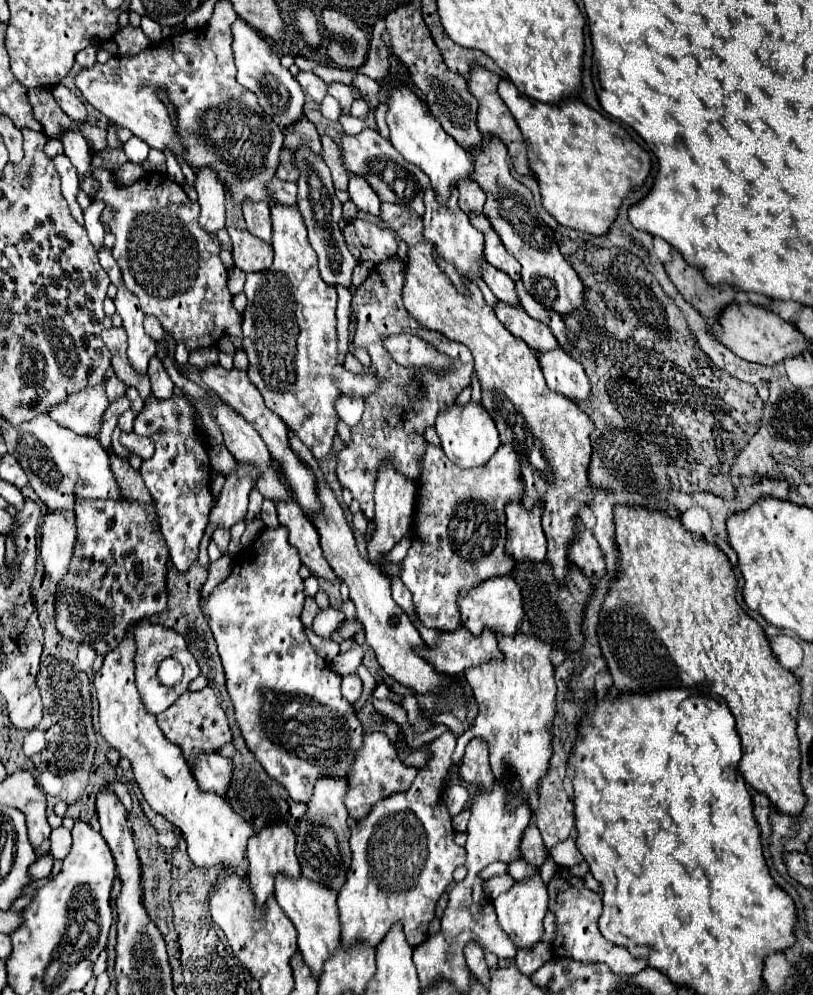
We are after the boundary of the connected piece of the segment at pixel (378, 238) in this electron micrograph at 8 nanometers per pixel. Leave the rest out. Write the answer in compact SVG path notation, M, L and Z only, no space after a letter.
M355 217L341 229L341 233L357 263L373 261L379 265L397 255L397 235L373 219Z

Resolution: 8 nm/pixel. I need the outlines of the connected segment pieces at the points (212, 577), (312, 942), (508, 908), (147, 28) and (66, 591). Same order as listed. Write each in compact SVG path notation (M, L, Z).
M222 556L219 560L210 562L208 578L201 592L201 605L205 602L205 599L210 595L211 591L221 583L221 581L226 579L227 575L231 572L231 567L233 567L233 561L228 556Z
M275 877L275 899L287 917L293 921L297 929L297 945L303 953L305 963L311 967L313 975L317 977L323 969L323 961L337 949L341 941L341 923L337 915L337 893L327 889L307 877Z
M539 873L531 875L531 877L523 879L523 881L515 881L509 891L501 893L493 901L497 917L499 917L499 925L511 937L511 941L517 945L517 949L533 947L535 943L539 943L539 939L543 935L543 917L547 913L547 903L549 903L547 885L541 881Z
M143 17L143 19L141 19L141 29L143 29L143 33L145 33L145 37L149 39L151 45L153 45L153 43L159 43L159 41L163 39L163 35L161 35L161 25L159 25L157 21L149 19L149 17Z
M77 501L75 503L75 517L77 517L77 541L75 541L75 559L71 561L71 569L67 573L67 577L63 579L61 587L59 587L59 595L55 599L55 627L61 633L63 639L71 641L71 643L85 643L89 647L93 647L99 655L107 655L111 649L115 649L115 645L119 645L119 641L123 639L123 633L127 631L127 625L135 623L137 619L143 617L151 617L157 613L163 613L167 609L167 567L169 564L169 551L167 551L167 543L163 541L161 533L155 533L155 529L159 529L159 521L157 521L157 509L155 503L137 503L137 501Z

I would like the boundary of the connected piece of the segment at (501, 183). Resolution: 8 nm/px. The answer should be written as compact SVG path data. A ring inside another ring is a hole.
M489 137L483 139L479 149L471 149L471 157L473 157L473 179L487 195L483 215L493 225L507 251L521 263L521 279L525 283L525 289L541 305L557 313L571 313L573 309L579 309L583 305L581 279L561 255L557 241L553 237L553 229L543 219L539 219L531 191L511 175L507 147L497 137Z

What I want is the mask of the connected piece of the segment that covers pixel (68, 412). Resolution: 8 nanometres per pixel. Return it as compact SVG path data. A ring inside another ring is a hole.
M105 381L81 389L79 393L73 393L67 397L67 401L61 401L51 409L51 419L57 421L59 425L75 431L77 435L87 435L87 437L97 437L99 425L103 411L107 409L109 399L105 393Z

